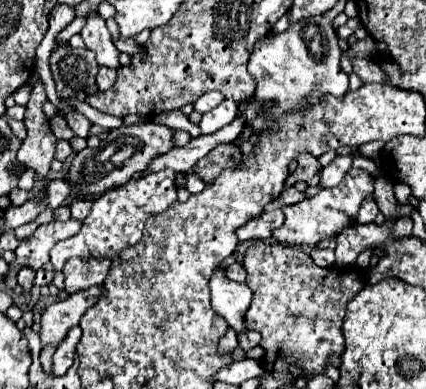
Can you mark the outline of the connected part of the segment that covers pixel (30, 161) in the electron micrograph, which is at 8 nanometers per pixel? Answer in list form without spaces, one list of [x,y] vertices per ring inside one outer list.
[[[37,80],[27,104],[27,114],[25,114],[25,126],[27,126],[27,138],[23,140],[17,160],[25,166],[35,170],[37,176],[47,176],[49,174],[49,164],[55,154],[55,136],[49,130],[49,120],[45,118],[41,104],[47,100],[43,82]]]

